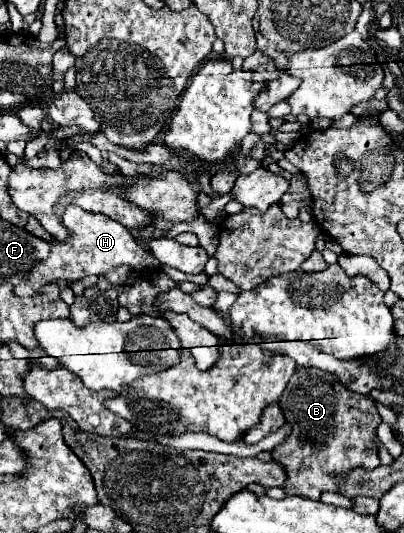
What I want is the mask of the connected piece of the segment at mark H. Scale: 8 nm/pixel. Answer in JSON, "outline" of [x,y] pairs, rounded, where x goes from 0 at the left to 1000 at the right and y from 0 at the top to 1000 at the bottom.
{"outline":[[[163,386],[153,420],[173,432],[173,443],[158,454],[129,454],[124,477],[109,488],[109,499],[134,510],[139,522],[158,522],[168,529],[203,525],[213,518],[243,518],[262,514],[267,507],[317,495],[337,507],[386,507],[396,495],[391,488],[356,469],[351,462],[337,458],[332,443],[287,413],[257,405],[257,402],[233,402],[213,398],[193,386]]]}

